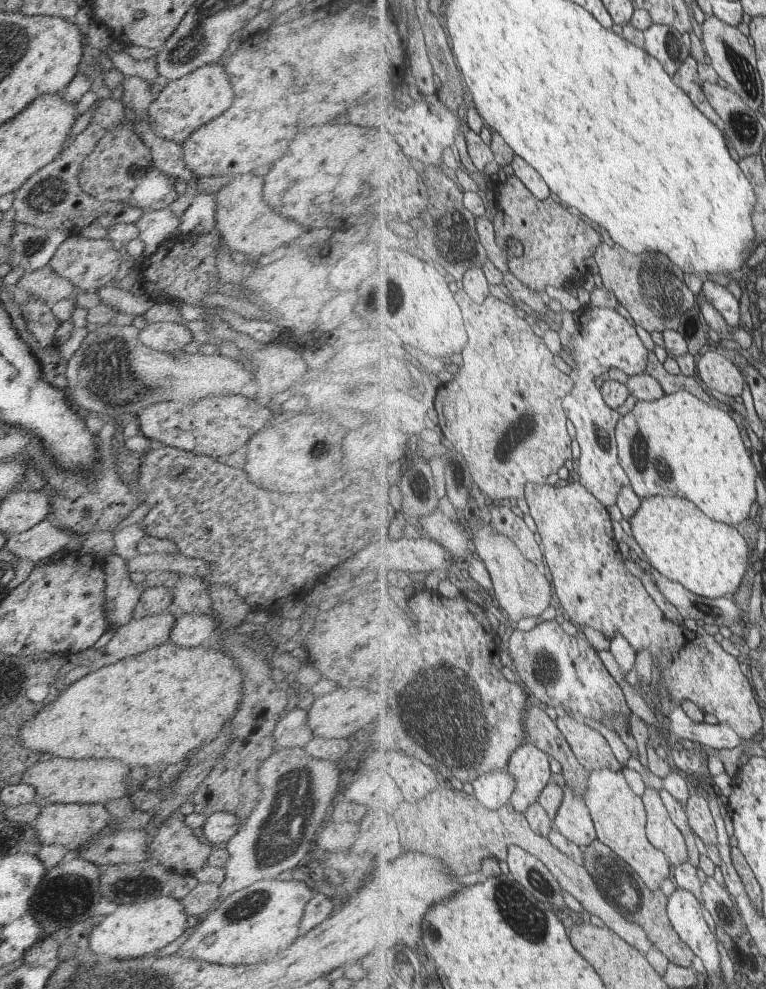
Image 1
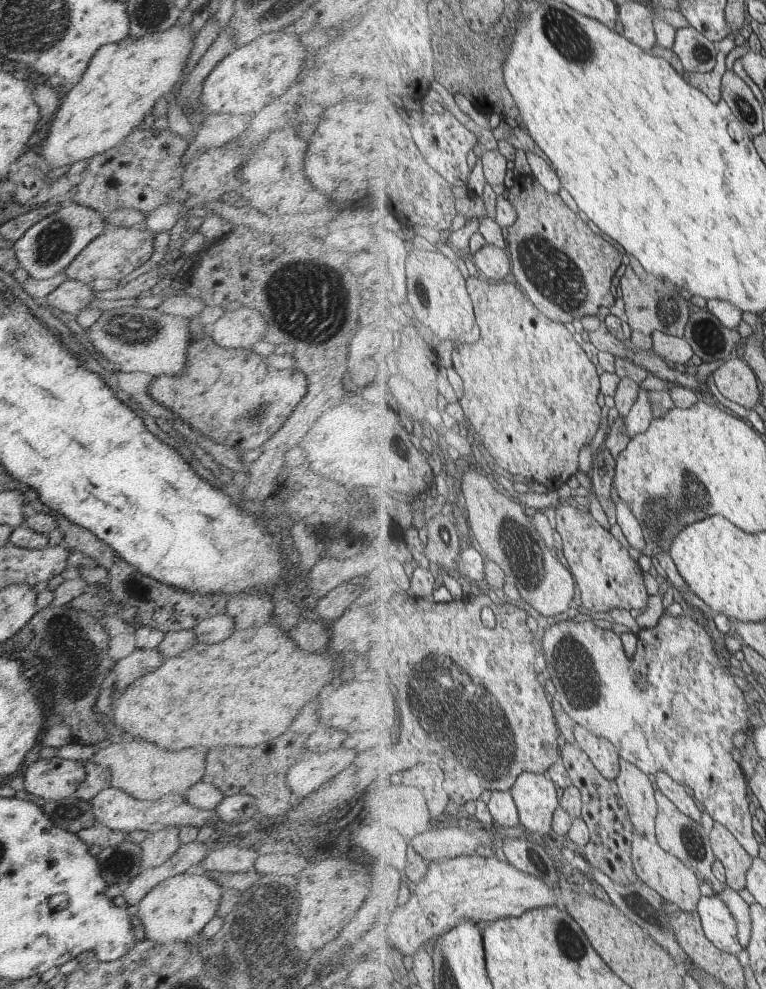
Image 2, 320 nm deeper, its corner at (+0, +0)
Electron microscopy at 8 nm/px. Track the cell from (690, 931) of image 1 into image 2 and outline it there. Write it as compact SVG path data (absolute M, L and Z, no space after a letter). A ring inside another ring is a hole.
M714 892L713 895L703 897L697 907L702 918L702 925L706 935L722 951L740 955L744 946L740 943L740 928L725 899Z

